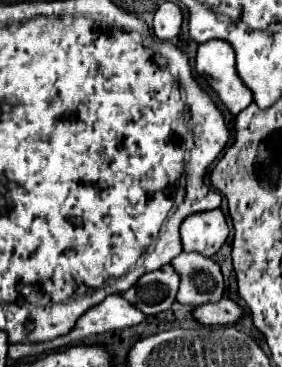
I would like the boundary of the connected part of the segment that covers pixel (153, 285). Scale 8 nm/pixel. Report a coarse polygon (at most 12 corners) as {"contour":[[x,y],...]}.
{"contour":[[170,265],[142,275],[120,297],[156,315],[176,301]]}

